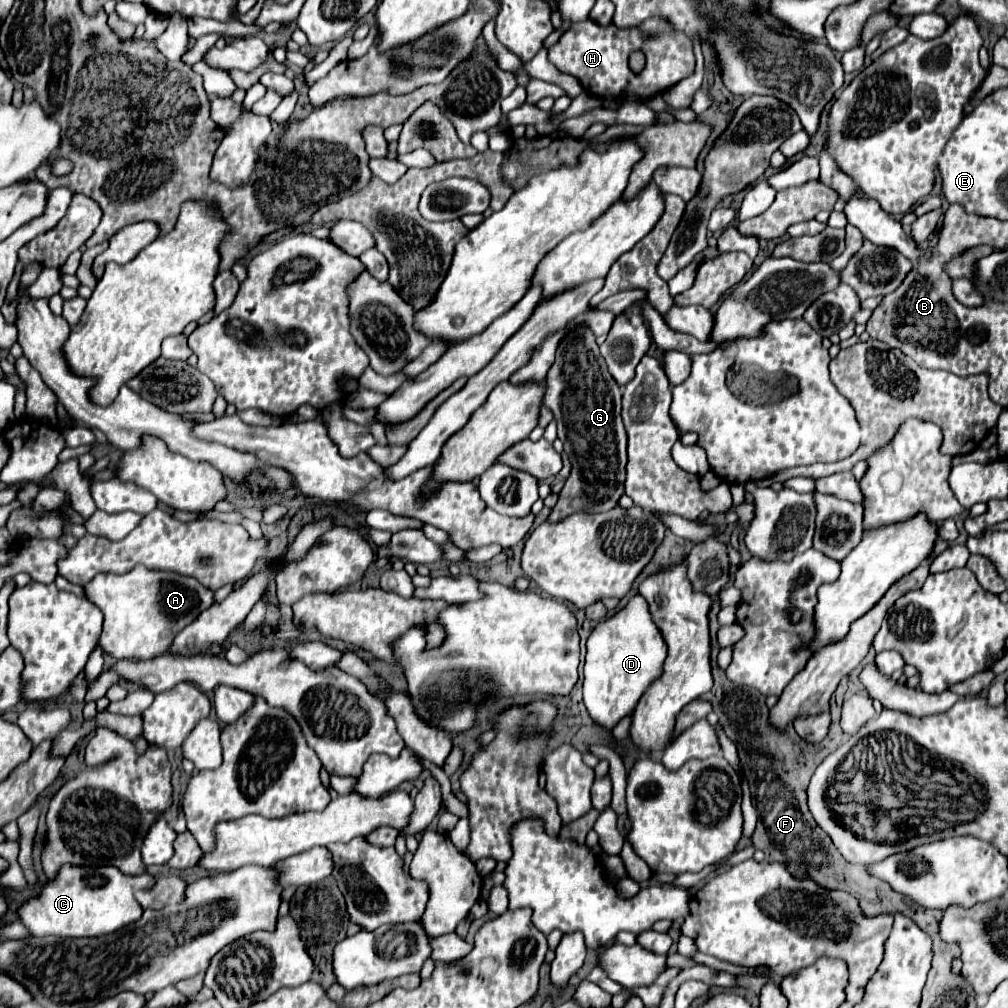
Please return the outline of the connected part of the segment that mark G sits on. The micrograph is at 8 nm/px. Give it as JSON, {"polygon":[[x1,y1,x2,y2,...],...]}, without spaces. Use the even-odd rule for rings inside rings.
{"polygon":[[573,329,573,333,569,333,569,337,557,347,555,363,545,379,543,405,553,411,559,439,565,441,565,453,573,465,547,521,557,523,579,511,601,513,617,507,625,491,627,465,627,435,621,423,621,391,607,371,595,335,589,333,589,329]]}

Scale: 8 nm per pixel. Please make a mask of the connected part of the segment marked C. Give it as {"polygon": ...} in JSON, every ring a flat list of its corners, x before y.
{"polygon":[[61,865,55,879,49,879,35,897,17,909,17,913,27,931,35,937,97,937,137,921,143,909,135,893,151,889,153,885,155,879,151,875,125,875,113,865]]}

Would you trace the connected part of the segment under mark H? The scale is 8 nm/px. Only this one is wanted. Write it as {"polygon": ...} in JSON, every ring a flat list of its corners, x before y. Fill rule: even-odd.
{"polygon":[[651,17,649,21,643,21,641,29,617,29,613,23,603,27,595,21,575,23,573,29,569,27,561,35,561,39,553,47,549,47,549,61,559,71,577,77,587,93,601,99,623,99,623,95,631,93,641,101,647,101,677,85,695,69,691,37,687,37,679,29,671,29,669,19,665,17],[641,47,647,47,647,63,641,73,633,73,629,69,629,55,641,51]]}

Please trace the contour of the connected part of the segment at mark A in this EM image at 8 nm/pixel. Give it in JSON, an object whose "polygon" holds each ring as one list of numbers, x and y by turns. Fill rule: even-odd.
{"polygon":[[143,565,123,575,101,573,85,585,85,591,105,617,99,645,115,659,153,659,165,655,173,637,215,603,215,591,205,589,197,579,145,569]]}

